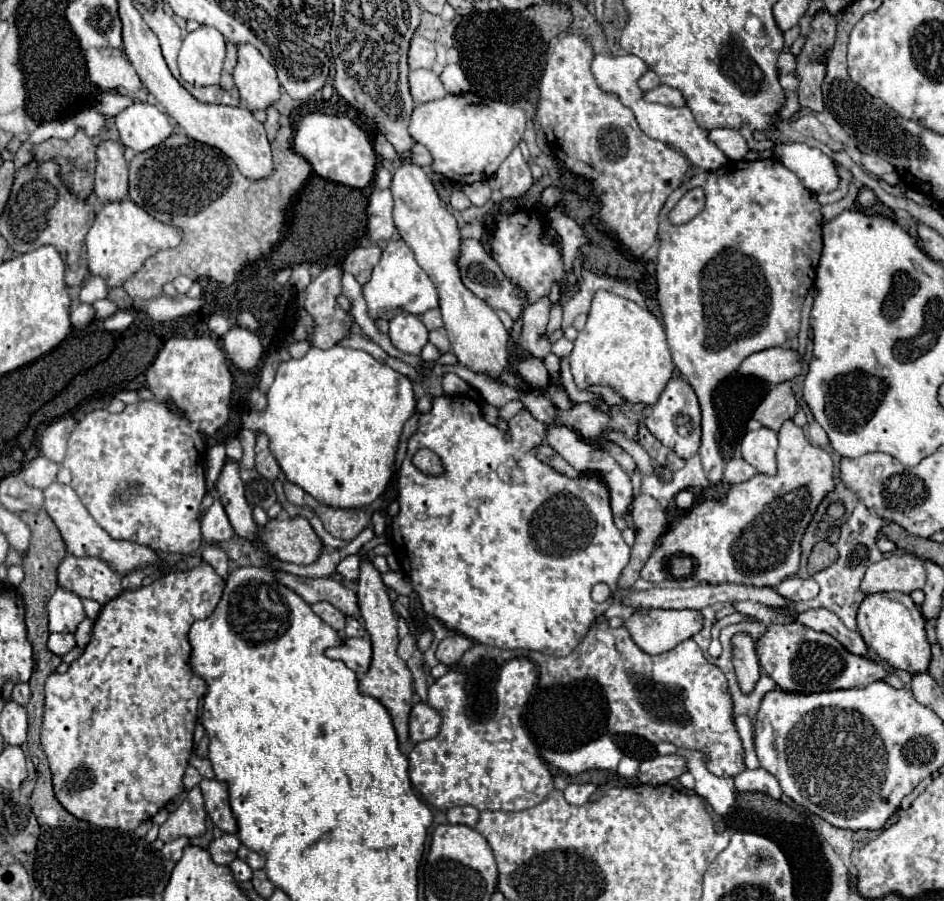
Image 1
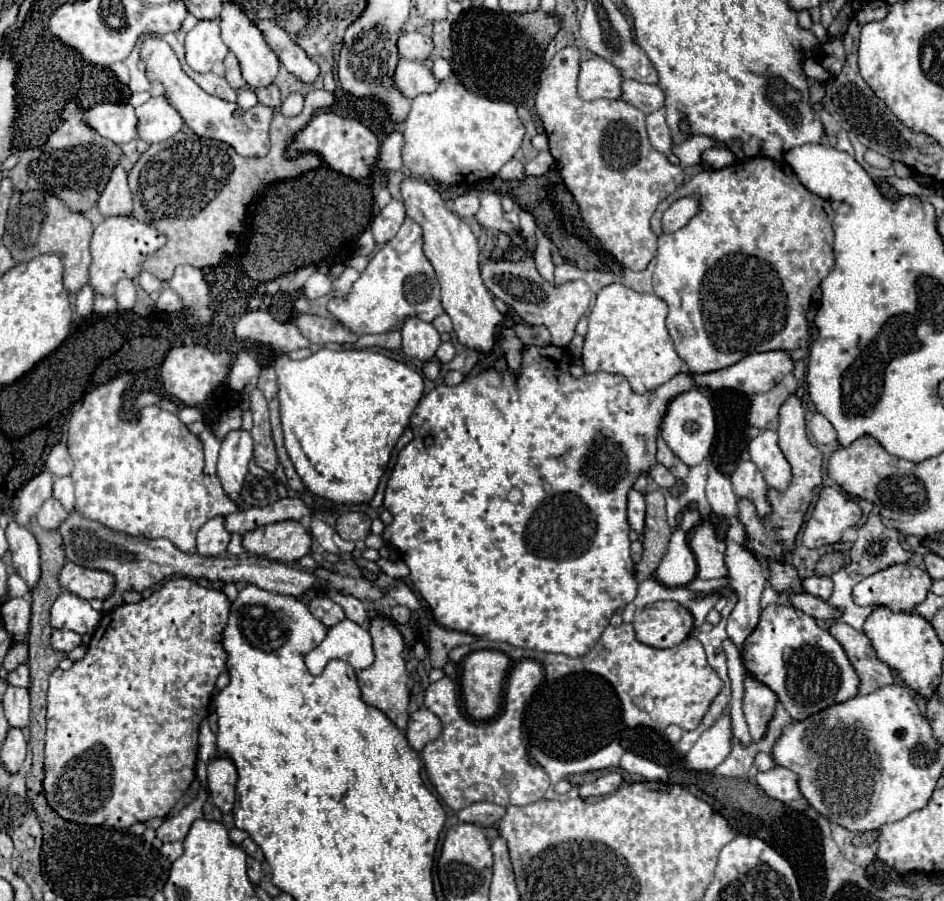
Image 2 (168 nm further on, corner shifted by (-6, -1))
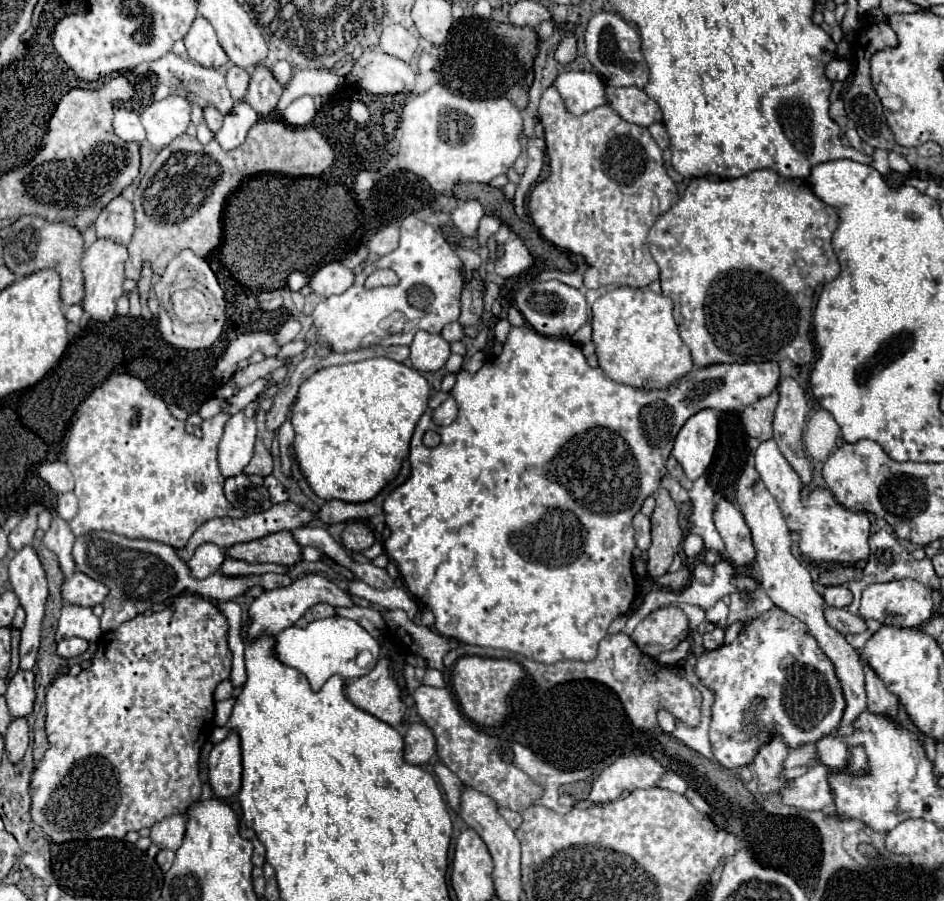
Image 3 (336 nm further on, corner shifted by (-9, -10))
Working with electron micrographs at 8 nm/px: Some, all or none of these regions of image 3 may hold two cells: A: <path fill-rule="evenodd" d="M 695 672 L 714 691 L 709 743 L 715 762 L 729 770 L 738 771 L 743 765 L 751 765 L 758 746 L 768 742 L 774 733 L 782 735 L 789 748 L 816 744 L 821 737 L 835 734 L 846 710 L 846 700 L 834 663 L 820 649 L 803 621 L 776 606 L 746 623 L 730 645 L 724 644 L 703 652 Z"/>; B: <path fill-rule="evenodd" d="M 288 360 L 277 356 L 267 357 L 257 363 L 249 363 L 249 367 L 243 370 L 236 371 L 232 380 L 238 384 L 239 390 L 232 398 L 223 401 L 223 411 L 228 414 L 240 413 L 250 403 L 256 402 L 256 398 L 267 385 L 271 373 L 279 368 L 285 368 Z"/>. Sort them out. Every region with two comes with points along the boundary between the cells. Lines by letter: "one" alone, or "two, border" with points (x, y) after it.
A: one
B: two, border (268, 376), (258, 378), (239, 388)

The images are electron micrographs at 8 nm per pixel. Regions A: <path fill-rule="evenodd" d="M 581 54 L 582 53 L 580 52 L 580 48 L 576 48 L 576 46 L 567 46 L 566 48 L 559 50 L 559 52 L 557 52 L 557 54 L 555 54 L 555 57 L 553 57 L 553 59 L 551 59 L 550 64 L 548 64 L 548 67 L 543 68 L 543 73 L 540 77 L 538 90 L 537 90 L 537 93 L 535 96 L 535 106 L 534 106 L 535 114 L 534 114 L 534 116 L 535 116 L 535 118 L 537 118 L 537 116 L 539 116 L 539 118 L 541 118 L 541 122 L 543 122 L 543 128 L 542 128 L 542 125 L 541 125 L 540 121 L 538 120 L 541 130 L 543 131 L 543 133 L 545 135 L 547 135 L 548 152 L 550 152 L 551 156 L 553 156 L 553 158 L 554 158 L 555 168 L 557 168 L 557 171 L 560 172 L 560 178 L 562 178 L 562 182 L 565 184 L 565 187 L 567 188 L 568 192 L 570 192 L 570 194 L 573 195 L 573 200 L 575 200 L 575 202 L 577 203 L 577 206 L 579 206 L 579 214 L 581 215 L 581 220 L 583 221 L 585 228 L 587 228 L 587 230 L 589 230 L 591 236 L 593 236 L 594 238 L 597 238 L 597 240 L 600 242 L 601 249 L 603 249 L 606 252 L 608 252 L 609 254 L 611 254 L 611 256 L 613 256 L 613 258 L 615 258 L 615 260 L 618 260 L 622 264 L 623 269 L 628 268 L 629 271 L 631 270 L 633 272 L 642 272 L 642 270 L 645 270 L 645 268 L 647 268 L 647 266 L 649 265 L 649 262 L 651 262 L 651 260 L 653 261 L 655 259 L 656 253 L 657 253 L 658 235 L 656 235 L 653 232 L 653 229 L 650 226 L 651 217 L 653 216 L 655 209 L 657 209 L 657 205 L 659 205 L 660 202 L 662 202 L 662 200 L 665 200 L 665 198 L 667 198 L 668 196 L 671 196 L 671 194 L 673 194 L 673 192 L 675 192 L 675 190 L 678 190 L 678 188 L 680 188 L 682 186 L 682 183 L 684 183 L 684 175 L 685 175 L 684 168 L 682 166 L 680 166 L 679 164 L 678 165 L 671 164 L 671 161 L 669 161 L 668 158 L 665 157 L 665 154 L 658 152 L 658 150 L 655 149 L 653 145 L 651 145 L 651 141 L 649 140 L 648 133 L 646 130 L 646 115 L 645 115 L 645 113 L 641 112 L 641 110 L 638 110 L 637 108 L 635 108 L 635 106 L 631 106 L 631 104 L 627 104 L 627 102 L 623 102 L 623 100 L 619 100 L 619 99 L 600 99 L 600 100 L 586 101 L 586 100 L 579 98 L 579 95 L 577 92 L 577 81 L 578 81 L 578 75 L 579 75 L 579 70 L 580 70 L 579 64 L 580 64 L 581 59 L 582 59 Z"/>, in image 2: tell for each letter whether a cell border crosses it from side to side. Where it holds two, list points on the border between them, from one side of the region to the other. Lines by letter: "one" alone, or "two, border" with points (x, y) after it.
A: one

